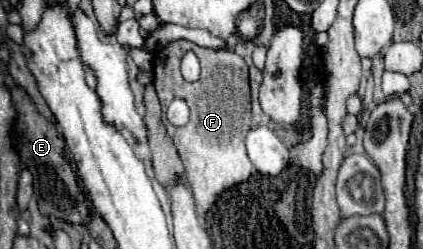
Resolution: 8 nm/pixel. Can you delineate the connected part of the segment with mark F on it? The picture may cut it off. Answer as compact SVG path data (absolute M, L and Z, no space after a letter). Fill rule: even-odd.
M174 40L166 44L162 50L154 54L154 86L166 112L168 104L174 98L186 100L190 108L190 120L184 126L172 126L168 120L164 122L170 138L174 140L182 164L186 180L194 192L196 208L200 216L212 208L218 194L234 184L240 184L250 178L254 166L250 164L244 148L246 132L252 124L250 114L250 86L248 86L248 66L242 56L230 50L208 50L200 48L188 40ZM192 50L202 58L202 76L198 82L186 82L180 74L182 56Z

